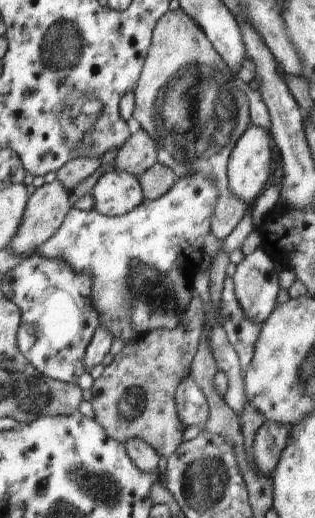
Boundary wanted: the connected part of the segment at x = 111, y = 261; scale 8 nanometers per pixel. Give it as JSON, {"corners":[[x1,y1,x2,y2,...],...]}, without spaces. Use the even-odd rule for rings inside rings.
{"corners":[[187,175,177,177,169,192,160,196,157,200,145,199,145,202,135,207,133,211,125,215,107,216,97,212,94,208,83,211,71,207,65,222,59,230,41,247,37,253,50,259,65,259,68,265,78,273,87,273,92,278,92,303,100,314,101,322,115,338,123,339,125,344,132,343,140,338,141,334,134,331,131,324,129,300,129,286,133,280,134,268,139,263,149,267,155,267,157,272,165,275,167,271,184,271,185,261,199,263,203,260,204,240,210,232,210,218,214,214,214,208,218,199,218,188,212,179,203,175]]}

